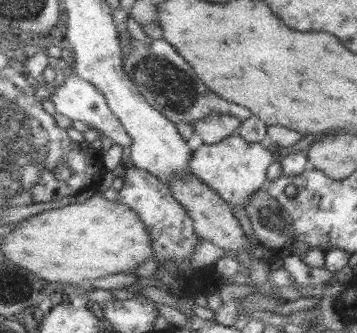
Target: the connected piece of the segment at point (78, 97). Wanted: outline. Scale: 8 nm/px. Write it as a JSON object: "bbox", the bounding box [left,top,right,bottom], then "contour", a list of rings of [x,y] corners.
{"bbox":[50,68,133,148],"contour":[[[76,68],[72,69],[72,75],[66,78],[65,83],[55,90],[51,90],[50,100],[55,105],[56,112],[65,115],[69,119],[81,120],[95,130],[109,137],[113,143],[126,148],[132,148],[133,140],[129,132],[125,129],[122,121],[115,115],[115,112],[109,107],[106,96],[94,87],[92,83],[84,81]]]}

